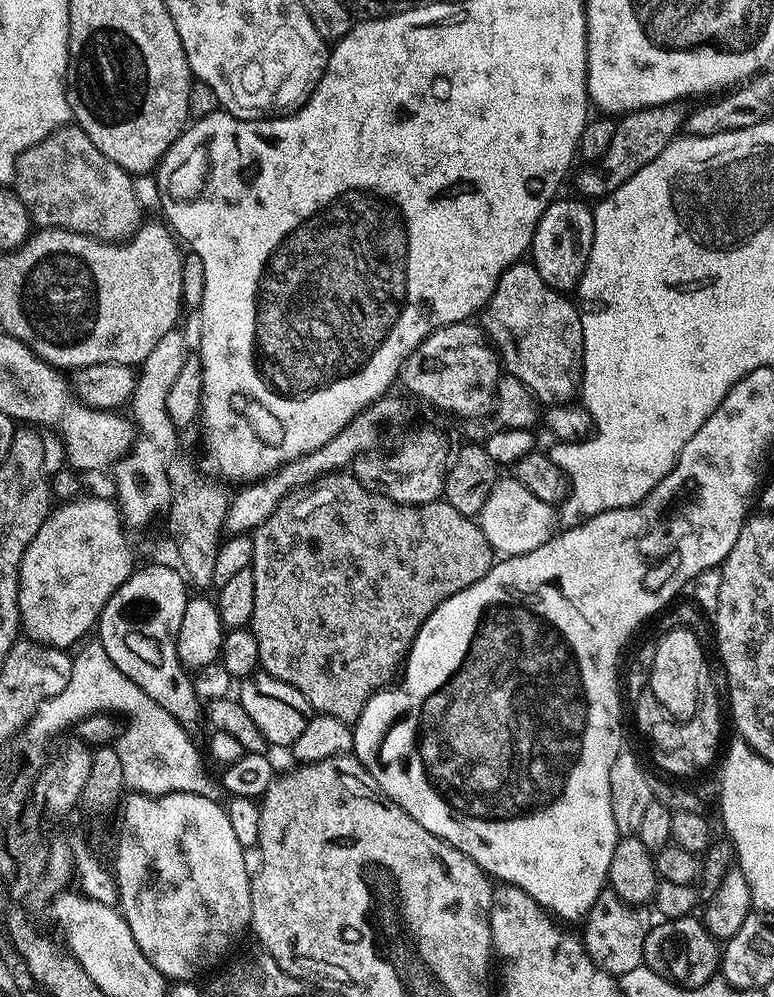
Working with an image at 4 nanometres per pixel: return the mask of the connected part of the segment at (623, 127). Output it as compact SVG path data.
M679 101L662 103L654 107L644 107L638 111L625 113L616 123L614 134L606 154L598 162L598 172L586 172L578 180L578 186L583 197L597 199L607 195L622 182L628 181L642 168L651 162L675 139L683 129L687 116L687 107L682 107Z

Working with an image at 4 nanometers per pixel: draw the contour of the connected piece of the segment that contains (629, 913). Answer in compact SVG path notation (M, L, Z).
M612 889L599 894L595 904L585 916L582 943L597 967L619 978L641 967L644 961L645 935L652 925L651 909L622 901Z

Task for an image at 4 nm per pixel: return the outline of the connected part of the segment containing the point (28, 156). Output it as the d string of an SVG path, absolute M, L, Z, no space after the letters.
M79 126L57 128L42 142L30 146L16 159L14 180L16 197L26 206L28 219L40 228L65 228L105 242L132 239L142 226L142 209L135 194L133 177L122 166L110 162Z

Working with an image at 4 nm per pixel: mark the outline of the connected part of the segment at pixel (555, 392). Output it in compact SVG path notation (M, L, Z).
M517 262L511 264L502 274L494 294L482 309L482 327L494 341L507 375L521 380L544 406L567 405L577 399L582 388L584 339L580 309L568 299L565 293L556 292L546 282L542 282L542 274L538 274L531 262Z

